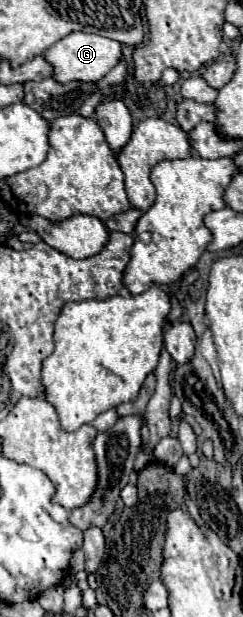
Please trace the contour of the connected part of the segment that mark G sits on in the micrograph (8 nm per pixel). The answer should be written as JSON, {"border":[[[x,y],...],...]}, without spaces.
{"border":[[[71,32],[69,36],[55,42],[45,52],[47,62],[53,66],[53,78],[61,84],[79,80],[79,82],[97,82],[101,80],[119,60],[121,60],[121,42],[103,38],[99,34],[87,34],[87,32]]]}

